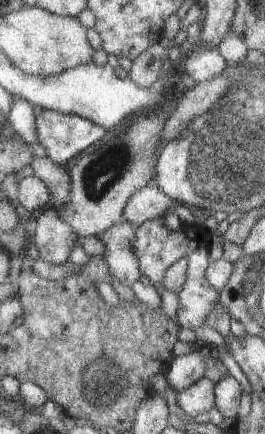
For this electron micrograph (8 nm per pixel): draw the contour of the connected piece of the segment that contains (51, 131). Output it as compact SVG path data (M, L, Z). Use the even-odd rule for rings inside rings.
M43 110L36 117L36 128L39 144L46 149L46 157L61 167L87 147L109 136L104 127L84 117L53 110Z

